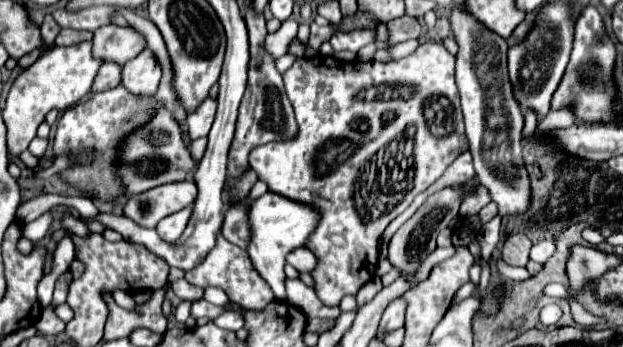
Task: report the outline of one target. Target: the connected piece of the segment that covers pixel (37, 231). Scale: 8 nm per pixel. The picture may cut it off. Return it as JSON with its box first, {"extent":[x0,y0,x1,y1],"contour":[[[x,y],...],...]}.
{"extent":[22,212,52,242],"contour":[[[46,212],[40,218],[36,218],[34,222],[28,222],[26,226],[22,226],[22,236],[28,238],[28,240],[32,240],[32,242],[36,242],[36,240],[40,240],[40,238],[44,238],[48,234],[50,222],[52,222],[52,218]]]}

